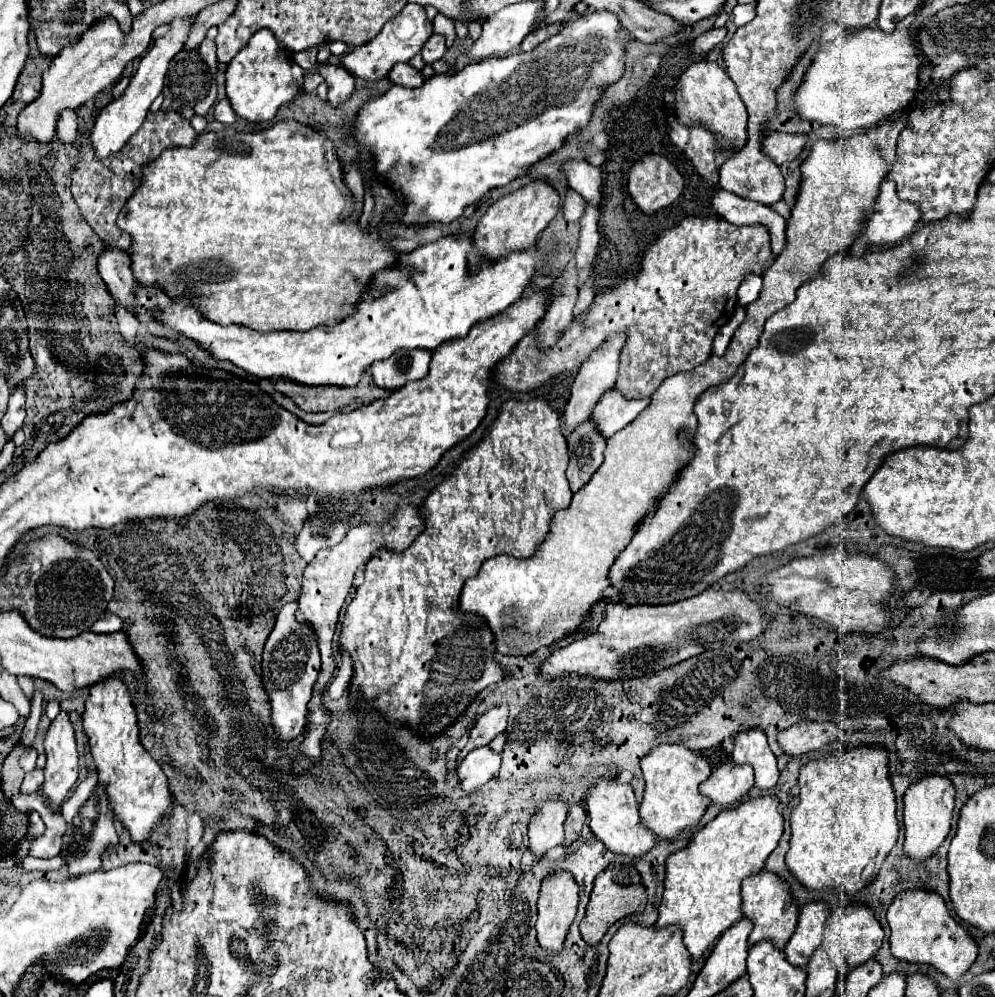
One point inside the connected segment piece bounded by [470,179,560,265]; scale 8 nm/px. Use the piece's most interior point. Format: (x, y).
(514, 221)

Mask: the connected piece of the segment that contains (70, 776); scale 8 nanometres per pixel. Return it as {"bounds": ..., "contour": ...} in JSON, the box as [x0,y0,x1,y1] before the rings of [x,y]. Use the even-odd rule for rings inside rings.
{"bounds":[44,707,78,809],"contour":[[[60,707],[58,717],[50,723],[50,729],[44,739],[44,749],[46,749],[46,757],[48,757],[46,767],[44,767],[44,775],[46,775],[44,793],[52,801],[52,805],[58,809],[62,805],[62,801],[66,799],[70,787],[78,779],[78,753],[76,753],[76,741],[74,741],[74,727],[70,721],[70,711],[66,711],[64,707]]]}

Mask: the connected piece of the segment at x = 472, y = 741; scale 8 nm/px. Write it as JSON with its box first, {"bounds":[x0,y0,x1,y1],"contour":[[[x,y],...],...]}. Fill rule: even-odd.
{"bounds":[456,707,508,767],"contour":[[[492,707],[488,709],[480,719],[478,723],[470,729],[468,733],[468,743],[466,747],[458,753],[458,759],[456,759],[456,767],[462,763],[462,759],[466,757],[466,753],[470,749],[476,749],[476,747],[484,747],[488,745],[496,735],[500,735],[504,729],[506,729],[506,723],[508,723],[508,711],[506,707]]]}

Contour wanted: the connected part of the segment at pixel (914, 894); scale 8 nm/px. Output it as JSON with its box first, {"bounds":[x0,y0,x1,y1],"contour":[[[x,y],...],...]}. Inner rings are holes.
{"bounds":[886,891,978,981],"contour":[[[910,891],[910,895],[900,895],[890,905],[886,919],[892,931],[890,951],[898,961],[934,967],[952,981],[958,981],[972,967],[978,947],[966,929],[950,917],[940,895],[934,895],[932,891]]]}

